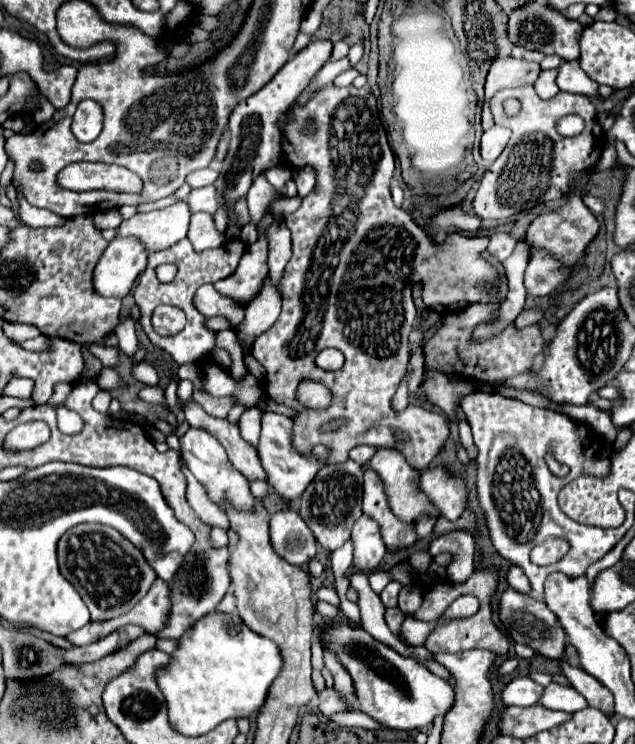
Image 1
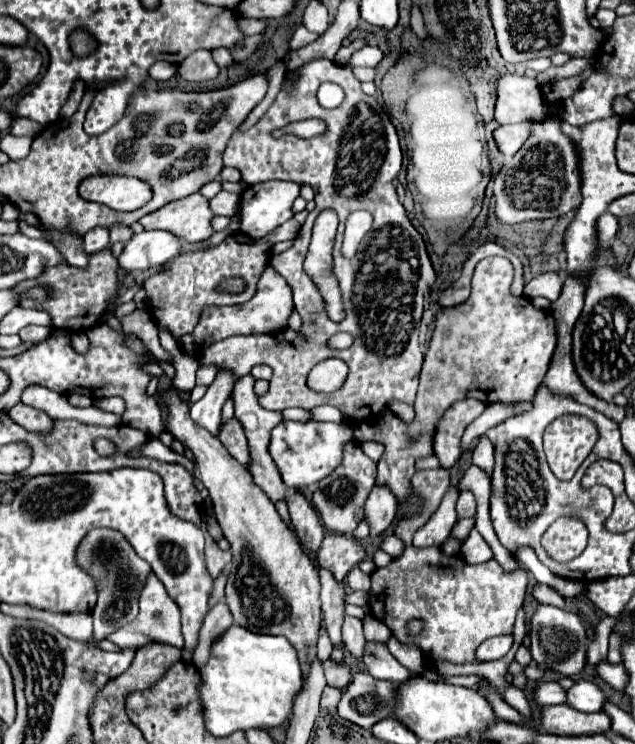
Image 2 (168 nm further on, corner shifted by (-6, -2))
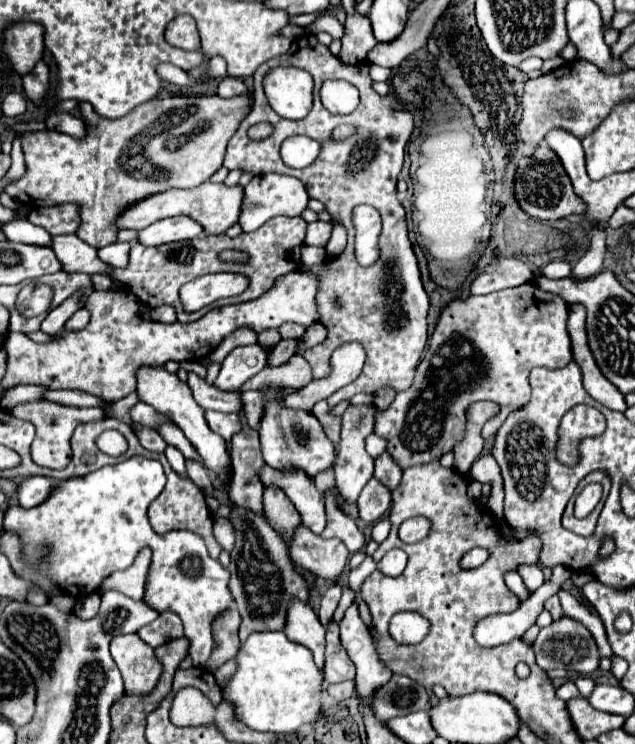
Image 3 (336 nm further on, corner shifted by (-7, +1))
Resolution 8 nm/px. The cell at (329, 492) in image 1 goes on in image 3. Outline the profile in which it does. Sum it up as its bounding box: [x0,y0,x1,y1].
[333,405,375,503]

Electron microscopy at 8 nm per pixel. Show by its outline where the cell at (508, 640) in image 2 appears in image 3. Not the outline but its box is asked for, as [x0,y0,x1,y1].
[475,567,571,647]

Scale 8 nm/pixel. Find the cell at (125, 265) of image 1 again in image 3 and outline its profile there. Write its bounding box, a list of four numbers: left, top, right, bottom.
[137,217,203,247]

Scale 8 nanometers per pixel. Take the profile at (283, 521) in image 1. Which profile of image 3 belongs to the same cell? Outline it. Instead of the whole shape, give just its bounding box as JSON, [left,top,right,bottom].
[259,467,325,535]

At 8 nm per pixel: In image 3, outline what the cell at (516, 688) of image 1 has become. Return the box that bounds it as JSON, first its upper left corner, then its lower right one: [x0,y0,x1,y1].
[555,681,579,701]

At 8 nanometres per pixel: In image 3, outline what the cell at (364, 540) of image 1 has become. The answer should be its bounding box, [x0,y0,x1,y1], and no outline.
[375,453,401,491]

